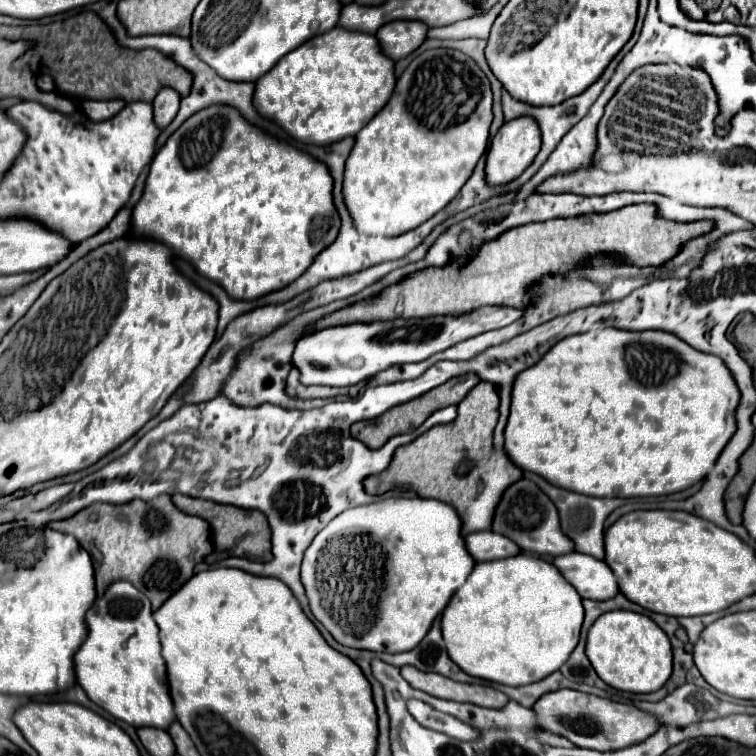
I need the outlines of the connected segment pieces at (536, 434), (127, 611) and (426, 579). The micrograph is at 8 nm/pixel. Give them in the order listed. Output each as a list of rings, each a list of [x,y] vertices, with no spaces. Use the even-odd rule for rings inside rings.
[[[600,328],[560,340],[556,346],[552,346],[552,350],[548,350],[548,354],[544,354],[544,358],[536,366],[518,374],[512,388],[512,406],[504,432],[504,450],[518,464],[518,468],[534,472],[546,478],[550,484],[578,494],[608,498],[664,496],[690,488],[692,484],[700,482],[704,474],[708,474],[708,470],[712,470],[712,462],[716,462],[720,450],[724,450],[728,438],[732,438],[732,434],[736,432],[736,406],[740,406],[740,390],[736,390],[736,380],[728,372],[728,366],[724,366],[724,360],[716,358],[714,354],[700,352],[680,340],[676,334],[664,330],[630,332],[618,328]]]
[[[114,582],[102,598],[98,598],[86,614],[88,638],[76,652],[76,680],[86,690],[88,698],[100,708],[110,712],[114,718],[128,722],[134,728],[154,726],[166,730],[174,720],[174,702],[170,696],[166,662],[162,658],[162,646],[158,638],[158,626],[152,618],[152,604],[146,594],[140,594],[130,582]]]
[[[386,498],[386,500],[378,500],[366,506],[356,506],[356,508],[348,508],[346,512],[342,512],[340,516],[336,516],[322,532],[318,532],[318,536],[312,540],[312,544],[308,546],[304,560],[302,560],[302,584],[306,588],[306,596],[310,600],[310,610],[316,616],[316,620],[320,620],[326,630],[344,646],[350,648],[360,648],[360,650],[372,650],[372,652],[406,652],[412,650],[420,644],[420,640],[428,634],[432,622],[436,616],[442,614],[442,610],[446,608],[448,600],[452,598],[452,594],[466,582],[468,574],[472,572],[476,560],[468,554],[468,548],[464,546],[464,536],[462,536],[462,520],[458,516],[458,512],[440,500],[426,500],[426,498]]]

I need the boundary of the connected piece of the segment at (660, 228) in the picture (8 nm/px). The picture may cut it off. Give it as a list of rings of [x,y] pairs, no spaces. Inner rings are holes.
[[[652,204],[624,206],[606,214],[586,214],[576,218],[554,218],[548,222],[536,222],[512,228],[500,238],[484,244],[480,252],[464,268],[426,268],[416,272],[402,282],[384,290],[384,294],[352,304],[322,318],[316,328],[340,326],[348,322],[388,322],[396,318],[430,318],[432,314],[468,314],[480,306],[512,306],[522,308],[528,296],[528,288],[538,282],[544,274],[556,274],[572,270],[580,258],[594,256],[598,252],[612,252],[628,258],[636,266],[660,266],[670,260],[680,246],[712,230],[712,222],[690,222],[678,224],[656,218]],[[522,292],[522,298],[520,298]],[[428,294],[428,310],[426,310]]]

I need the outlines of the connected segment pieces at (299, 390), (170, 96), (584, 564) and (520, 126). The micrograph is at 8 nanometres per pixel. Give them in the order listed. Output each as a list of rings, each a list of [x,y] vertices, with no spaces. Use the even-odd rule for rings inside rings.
[[[294,368],[288,376],[288,382],[286,382],[286,390],[290,396],[298,396],[298,398],[330,398],[330,396],[338,396],[338,394],[348,394],[348,396],[356,396],[358,390],[364,386],[364,384],[356,384],[352,388],[328,388],[328,386],[304,386],[300,384],[300,378],[298,378],[298,370]]]
[[[164,88],[158,92],[158,96],[152,102],[154,108],[154,122],[160,130],[164,130],[176,116],[176,106],[180,106],[180,96],[172,88]]]
[[[574,552],[556,556],[552,562],[582,598],[610,600],[620,594],[616,576],[604,560],[596,560],[592,556]]]
[[[524,116],[506,122],[492,138],[490,150],[486,154],[486,182],[490,186],[502,186],[516,180],[532,164],[538,150],[540,150],[540,128],[532,118]]]

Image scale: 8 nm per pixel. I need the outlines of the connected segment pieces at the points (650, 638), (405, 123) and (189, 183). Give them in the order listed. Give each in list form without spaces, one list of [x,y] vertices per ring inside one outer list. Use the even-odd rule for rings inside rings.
[[[614,610],[602,614],[588,630],[586,656],[598,676],[612,688],[622,692],[646,694],[660,690],[672,674],[672,646],[666,632],[648,616]]]
[[[426,50],[420,56],[416,56],[410,66],[402,72],[402,76],[396,82],[394,94],[390,96],[388,104],[356,134],[356,144],[346,160],[346,168],[344,168],[344,184],[342,184],[342,194],[344,194],[344,204],[348,208],[348,212],[352,214],[352,222],[356,226],[356,230],[360,230],[360,234],[384,234],[384,236],[396,236],[396,234],[404,234],[416,226],[420,226],[422,222],[426,222],[428,218],[432,218],[438,210],[442,210],[464,186],[464,182],[470,178],[476,162],[480,160],[480,156],[486,150],[486,142],[488,142],[488,128],[492,124],[492,90],[490,90],[490,82],[484,76],[484,72],[476,66],[476,62],[458,52],[458,50]]]
[[[210,106],[208,110],[200,110],[198,114],[190,116],[166,140],[162,150],[154,156],[154,160],[150,164],[150,174],[146,178],[142,198],[132,208],[130,230],[128,230],[126,236],[152,238],[156,242],[162,242],[164,246],[168,246],[172,250],[172,254],[176,258],[182,258],[182,260],[190,262],[200,276],[204,276],[204,278],[216,282],[218,286],[222,286],[230,298],[234,298],[234,300],[256,300],[260,296],[266,296],[270,292],[282,290],[288,284],[292,284],[312,264],[314,256],[336,240],[338,228],[340,228],[340,218],[338,218],[338,214],[334,210],[334,204],[332,204],[332,176],[328,174],[328,168],[324,164],[320,164],[312,156],[308,156],[308,154],[304,154],[304,152],[300,152],[300,150],[296,150],[296,148],[292,148],[284,142],[278,142],[278,140],[270,138],[262,130],[250,126],[240,116],[238,110],[234,110],[230,106]]]

